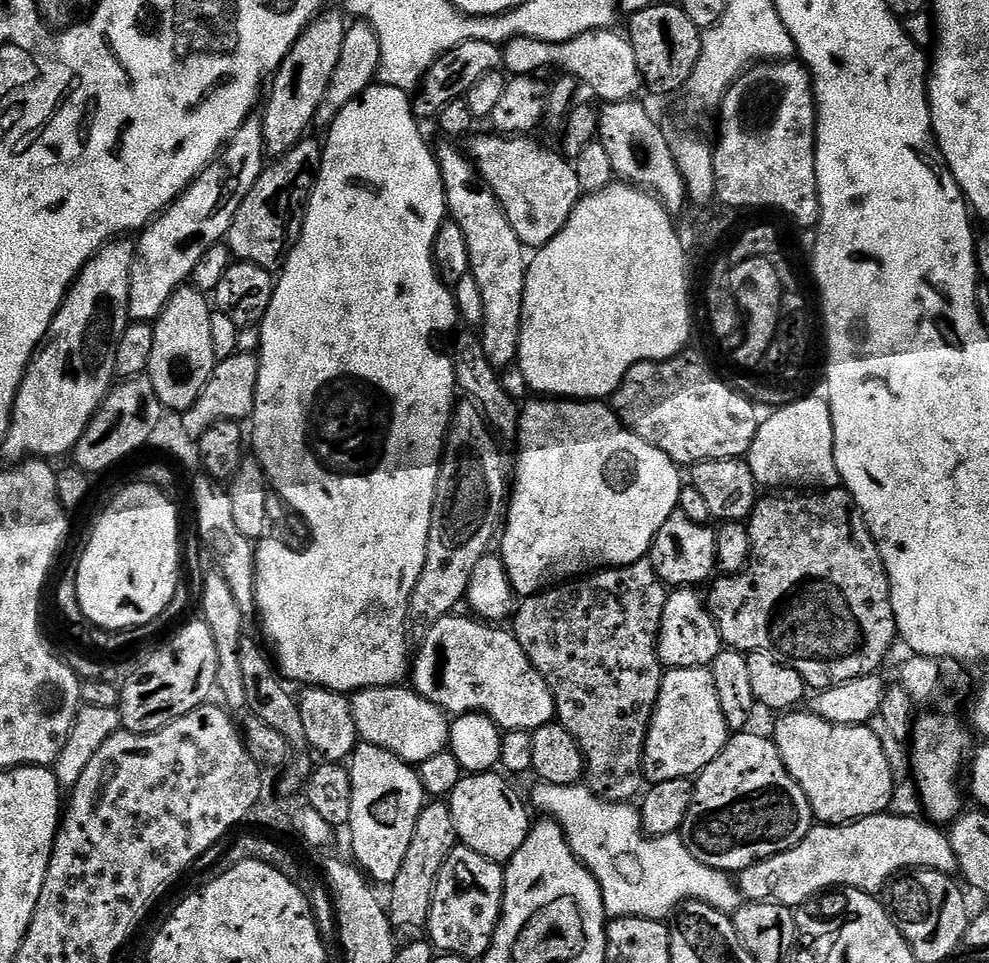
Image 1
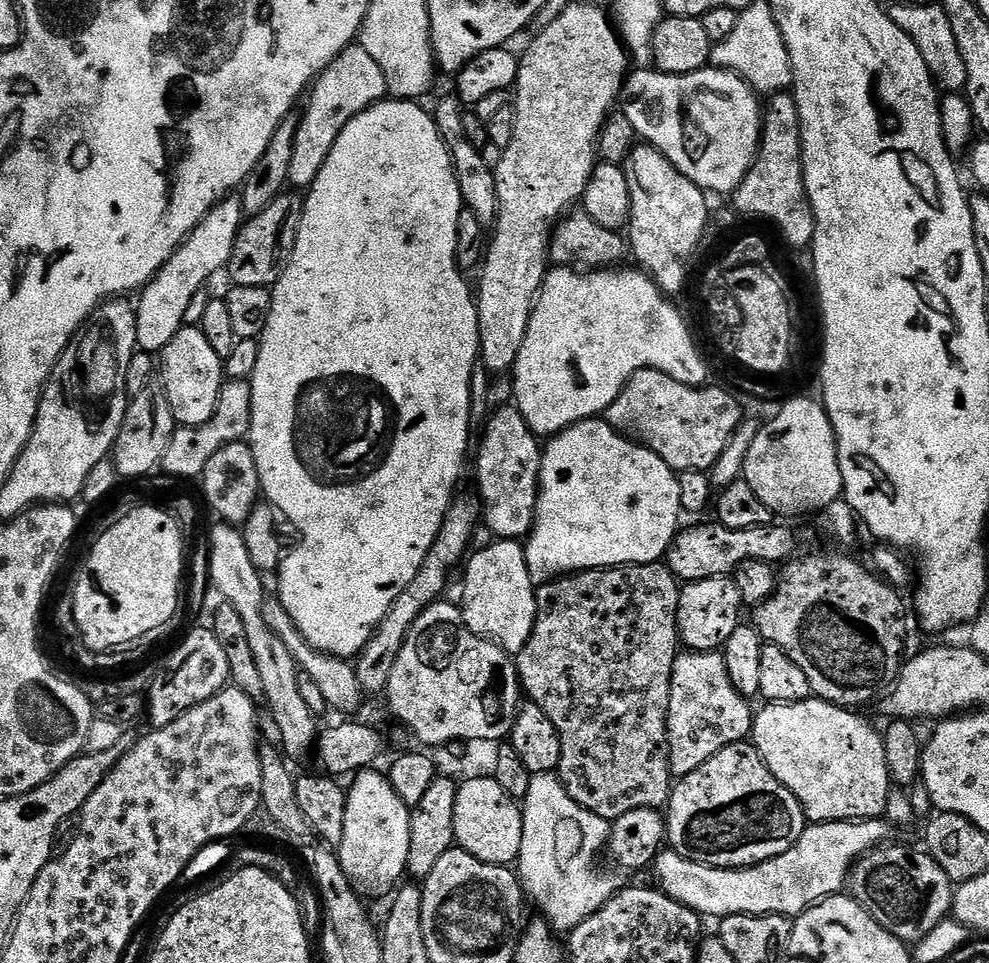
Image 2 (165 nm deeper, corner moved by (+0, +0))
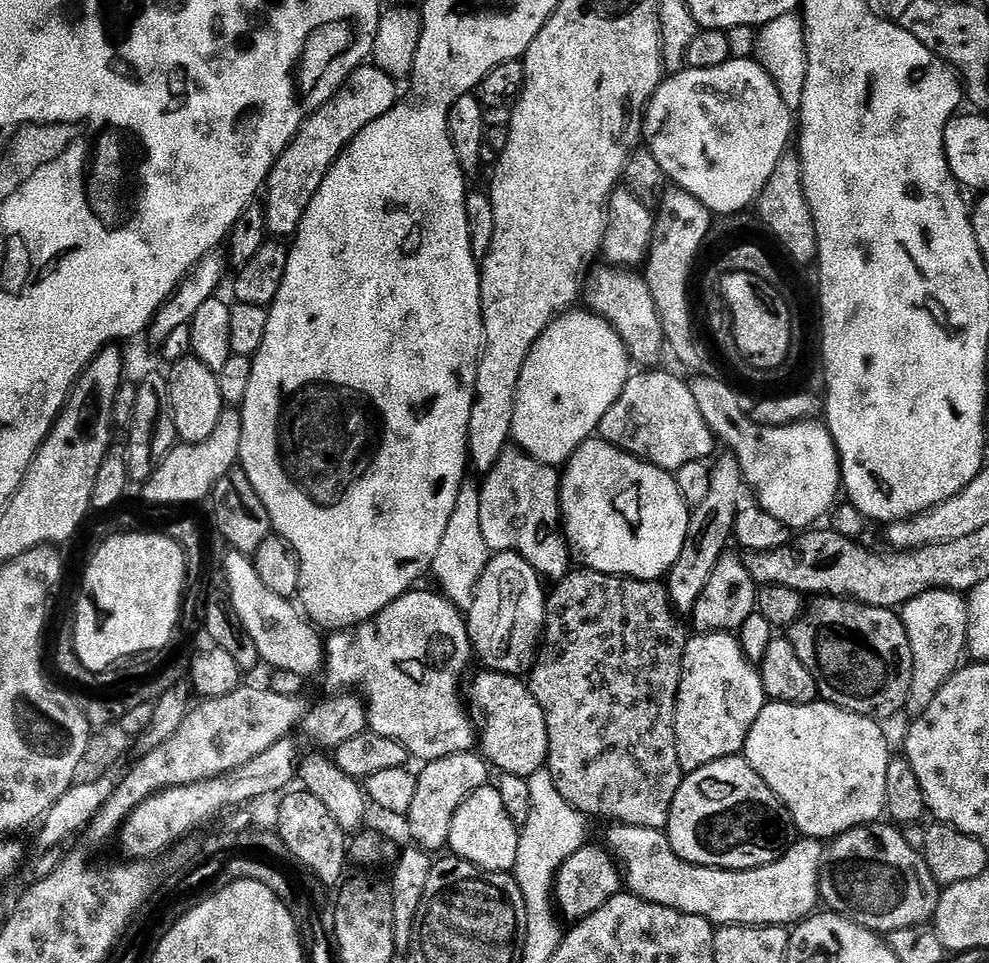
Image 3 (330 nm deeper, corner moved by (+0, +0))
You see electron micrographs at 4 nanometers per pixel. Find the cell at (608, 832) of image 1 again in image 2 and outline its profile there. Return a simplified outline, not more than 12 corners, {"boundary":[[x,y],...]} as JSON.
{"boundary":[[533,775],[518,875],[553,933],[615,896],[606,821]]}

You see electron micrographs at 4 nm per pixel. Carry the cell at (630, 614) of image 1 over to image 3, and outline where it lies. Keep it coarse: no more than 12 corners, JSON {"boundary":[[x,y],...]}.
{"boundary":[[569,571],[530,687],[585,817],[667,829],[686,635]]}

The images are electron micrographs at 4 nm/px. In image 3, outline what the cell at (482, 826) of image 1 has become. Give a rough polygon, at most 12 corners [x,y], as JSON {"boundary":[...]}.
{"boundary":[[499,787],[458,806],[448,848],[487,872],[511,873],[520,828]]}

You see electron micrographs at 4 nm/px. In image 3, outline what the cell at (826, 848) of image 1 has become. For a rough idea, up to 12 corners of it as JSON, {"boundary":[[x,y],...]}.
{"boundary":[[609,828],[627,891],[714,926],[817,911],[819,840],[731,872],[680,860],[661,829]]}

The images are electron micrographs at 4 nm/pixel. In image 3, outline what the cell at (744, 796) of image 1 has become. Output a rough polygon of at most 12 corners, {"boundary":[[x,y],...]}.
{"boundary":[[743,755],[685,775],[666,835],[680,860],[745,872],[793,843]]}

